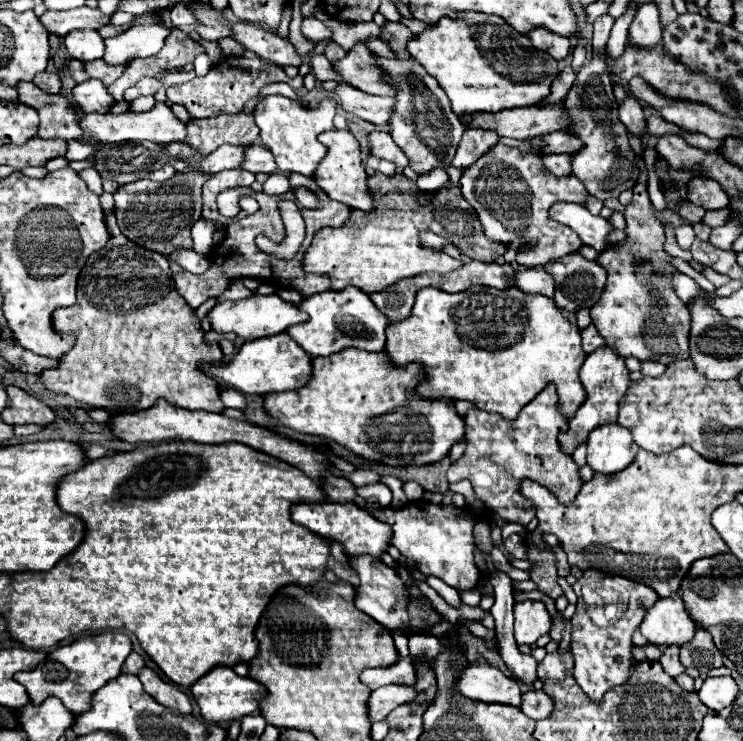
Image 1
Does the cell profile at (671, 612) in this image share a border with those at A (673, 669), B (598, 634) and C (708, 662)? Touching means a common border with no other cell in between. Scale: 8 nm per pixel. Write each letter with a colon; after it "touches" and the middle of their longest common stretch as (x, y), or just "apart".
A: touches (674, 645)
B: touches (646, 612)
C: touches (691, 639)

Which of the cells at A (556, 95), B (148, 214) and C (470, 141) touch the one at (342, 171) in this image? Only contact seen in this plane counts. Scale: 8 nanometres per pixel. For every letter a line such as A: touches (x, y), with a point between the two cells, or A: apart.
A: apart
B: apart
C: apart

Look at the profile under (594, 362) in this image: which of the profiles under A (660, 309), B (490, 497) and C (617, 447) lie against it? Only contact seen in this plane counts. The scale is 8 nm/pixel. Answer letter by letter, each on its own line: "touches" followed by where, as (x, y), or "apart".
A: touches (616, 351)
B: touches (558, 439)
C: touches (599, 425)

